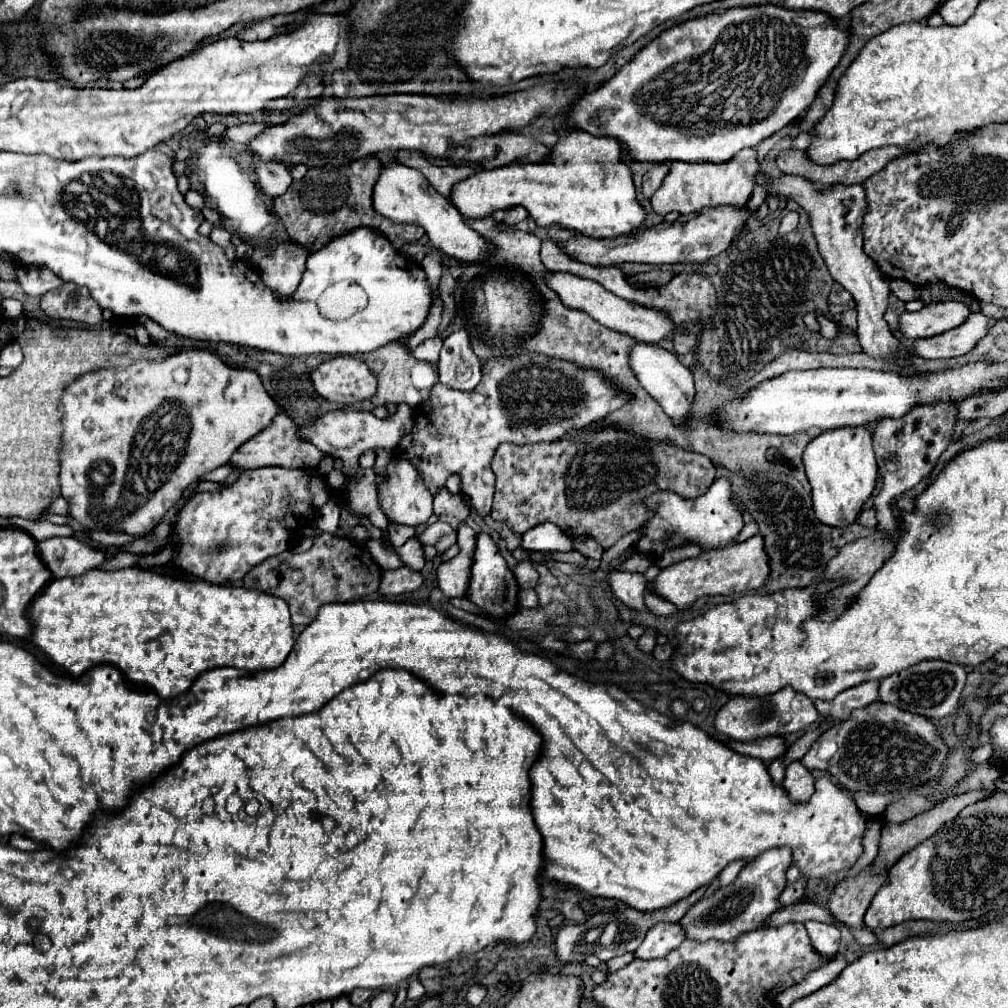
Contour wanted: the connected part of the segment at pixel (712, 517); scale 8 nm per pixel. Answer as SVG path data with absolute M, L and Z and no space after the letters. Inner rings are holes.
M715 478L711 488L697 498L683 498L667 490L655 492L645 500L645 508L651 510L653 516L643 524L643 532L635 542L635 552L647 556L651 562L661 560L665 550L673 550L687 544L695 544L703 550L725 548L729 544L735 544L735 538L745 526L741 510L733 504L729 478Z

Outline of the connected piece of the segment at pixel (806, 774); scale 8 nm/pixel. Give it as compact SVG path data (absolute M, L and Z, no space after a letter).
M793 760L787 766L783 788L787 788L787 792L791 792L789 796L793 800L797 800L797 802L809 800L809 796L813 794L813 784L815 784L815 778L811 776L811 772L807 768L803 768L801 760Z

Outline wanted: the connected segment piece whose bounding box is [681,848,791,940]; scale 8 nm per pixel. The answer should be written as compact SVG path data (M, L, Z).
M777 848L763 852L753 864L741 870L737 880L721 890L715 890L713 896L693 904L687 914L681 918L681 924L687 932L687 938L693 940L735 940L739 934L759 928L759 924L779 908L779 894L785 888L785 872L791 864L791 850Z

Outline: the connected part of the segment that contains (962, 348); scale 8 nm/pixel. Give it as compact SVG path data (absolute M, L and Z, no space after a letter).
M981 312L971 314L959 328L939 336L921 338L915 342L915 354L921 358L955 358L967 354L989 332L993 320Z

